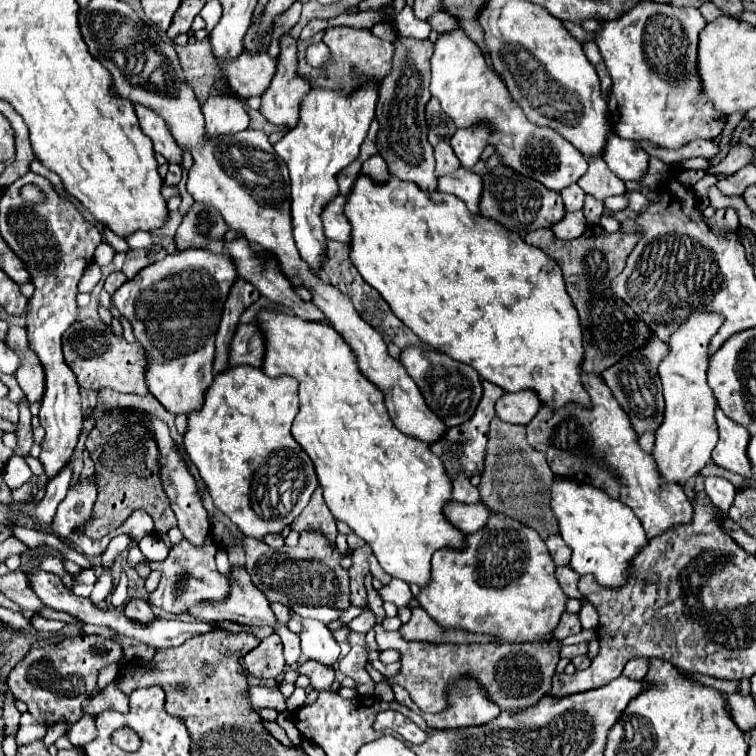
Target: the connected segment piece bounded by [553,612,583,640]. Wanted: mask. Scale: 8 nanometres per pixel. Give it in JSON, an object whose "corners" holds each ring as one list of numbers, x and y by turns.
{"corners":[[565,612,563,614,563,618,561,618,561,622,559,622,559,626,555,628,555,638,557,640,563,640,565,636,571,636,571,634,579,634,583,628,581,628,581,622,579,622,579,618,575,616,575,614,569,614,569,612]]}

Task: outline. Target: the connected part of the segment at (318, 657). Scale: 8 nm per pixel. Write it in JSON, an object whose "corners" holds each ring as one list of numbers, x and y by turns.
{"corners":[[305,618,301,632,301,652,305,658,333,666,339,660,339,644,331,636,331,630,319,622]]}

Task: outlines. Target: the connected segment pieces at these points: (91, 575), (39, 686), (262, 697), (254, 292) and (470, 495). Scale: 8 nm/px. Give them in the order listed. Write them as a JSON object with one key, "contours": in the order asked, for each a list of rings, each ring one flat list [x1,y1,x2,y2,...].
{"contours":[[[83,569,81,572,77,572,77,574,71,574,71,578,73,578,71,586,77,586,77,584,95,584,97,580,93,569]],[[79,634,73,638,65,638,59,644,31,648,29,654,11,670,7,684,11,692,27,704,33,718,47,722,47,728,53,728,61,722,61,718,65,718,67,736,71,726,83,716,83,702,91,700,91,696,95,694,99,670,113,662,119,664,121,660,123,648,113,640,103,636]],[[249,686,245,696,253,708,275,708,277,712,285,712,285,696,279,690,267,686]],[[237,278,235,284,231,286,231,292,229,292,225,308,223,308,221,324,217,330,217,352,215,352,215,364,213,364,215,374,227,370,227,352,229,352,229,342,235,332,237,320,239,320,241,312,249,304,253,304,257,298,259,298,259,290,243,278]],[[457,476,453,480,453,500,465,502,465,504,479,504,479,502,483,502,479,498,479,490,475,486,471,486,469,478,465,478,465,476]]]}

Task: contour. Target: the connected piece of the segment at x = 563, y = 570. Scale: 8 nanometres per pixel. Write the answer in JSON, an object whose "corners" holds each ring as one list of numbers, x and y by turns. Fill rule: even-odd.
{"corners":[[557,566,555,570,555,576,563,588,563,592,569,596,569,598,581,598,579,590,577,590,577,582,579,582,579,574,575,574,575,570,571,570,571,566]]}

